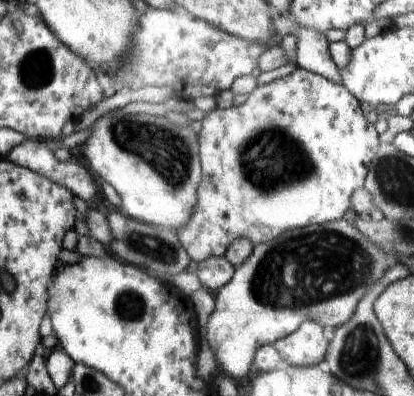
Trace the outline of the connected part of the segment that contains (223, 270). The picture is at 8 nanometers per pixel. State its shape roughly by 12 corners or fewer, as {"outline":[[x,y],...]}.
{"outline":[[223,256],[198,261],[197,279],[216,293],[235,268]]}

